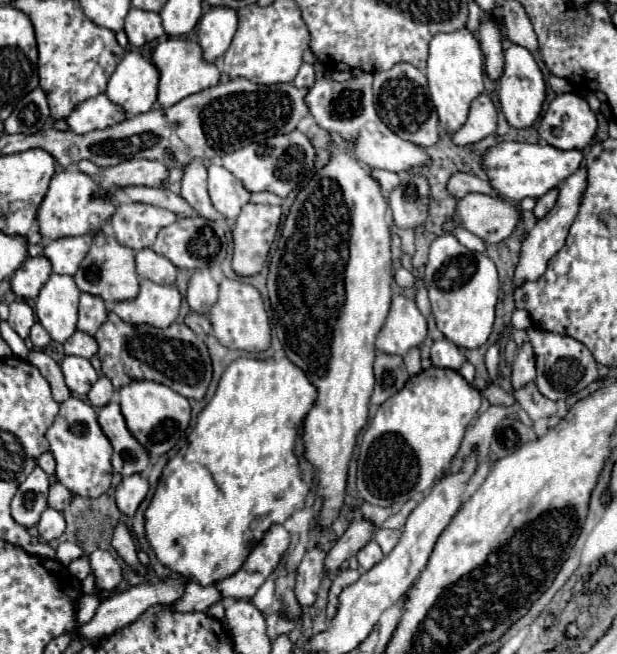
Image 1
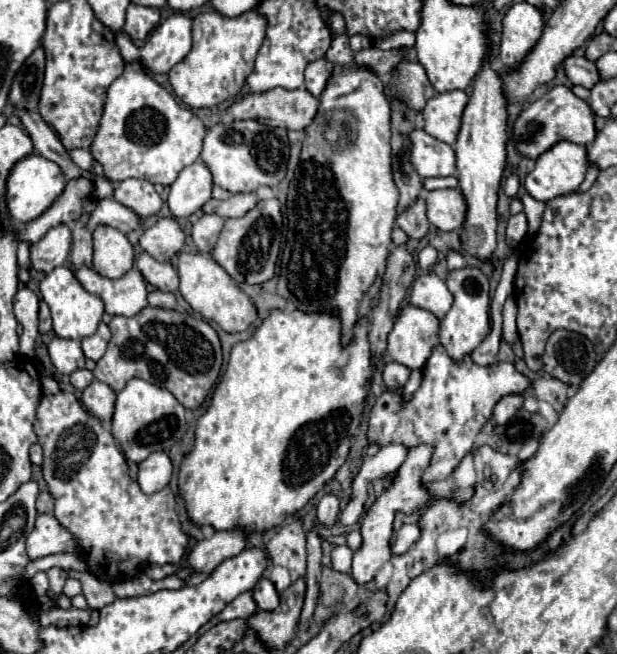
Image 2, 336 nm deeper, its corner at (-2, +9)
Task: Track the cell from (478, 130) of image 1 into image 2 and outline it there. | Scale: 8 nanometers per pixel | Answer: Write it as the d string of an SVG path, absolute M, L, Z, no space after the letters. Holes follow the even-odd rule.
M461 90L435 94L433 98L429 98L425 110L421 110L425 132L441 142L453 144L459 134L465 104L467 104L467 94Z

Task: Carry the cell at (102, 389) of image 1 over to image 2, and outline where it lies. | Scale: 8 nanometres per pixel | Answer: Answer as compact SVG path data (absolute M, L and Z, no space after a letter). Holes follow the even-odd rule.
M75 370L75 372L71 372L69 374L69 380L71 380L71 384L75 386L75 388L79 388L79 390L83 390L91 380L93 380L93 372L89 372L89 370Z

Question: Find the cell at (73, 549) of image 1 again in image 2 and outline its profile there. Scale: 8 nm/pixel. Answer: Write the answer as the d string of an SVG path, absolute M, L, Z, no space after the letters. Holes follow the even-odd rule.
M69 570L68 577L74 577L81 582L82 593L85 594L89 606L95 608L95 610L99 610L99 608L111 604L111 602L117 598L115 592L113 592L113 588L111 588L111 584L99 580L99 578L88 572Z

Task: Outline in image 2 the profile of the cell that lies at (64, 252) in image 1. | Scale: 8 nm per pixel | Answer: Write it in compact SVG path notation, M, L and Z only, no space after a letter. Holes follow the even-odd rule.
M105 198L103 202L97 204L97 208L91 212L91 220L87 224L89 230L95 230L95 226L99 224L107 224L113 226L121 232L131 232L141 228L141 218L127 206L115 202L113 198Z

